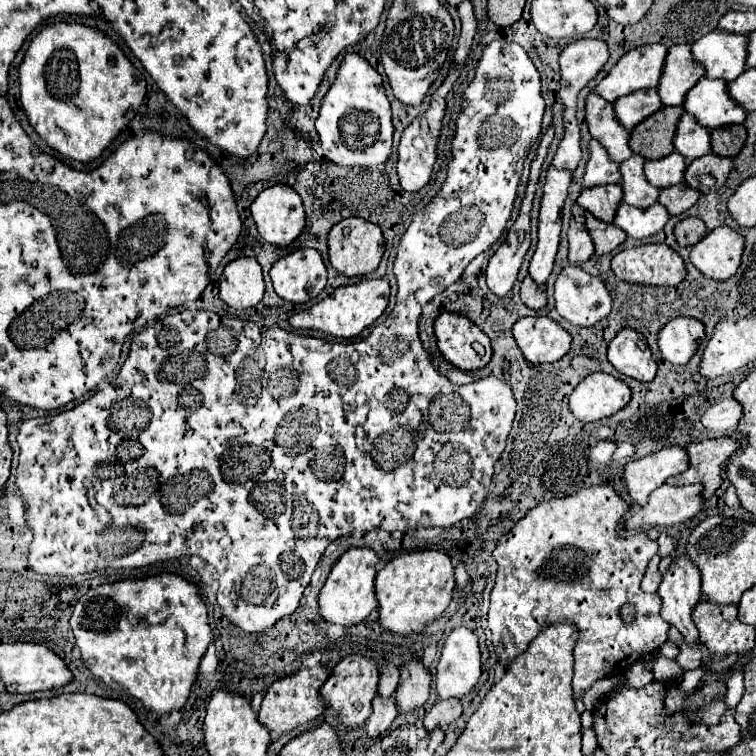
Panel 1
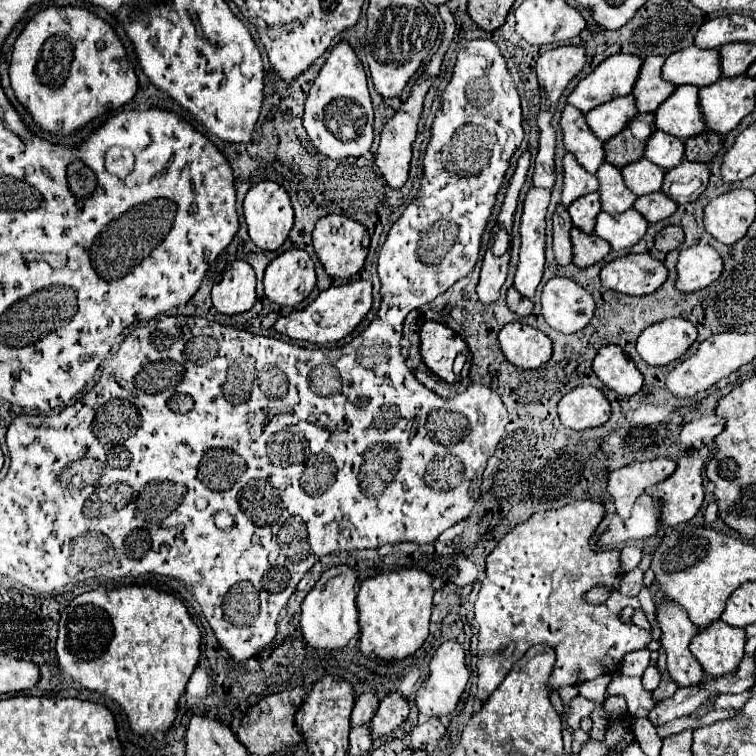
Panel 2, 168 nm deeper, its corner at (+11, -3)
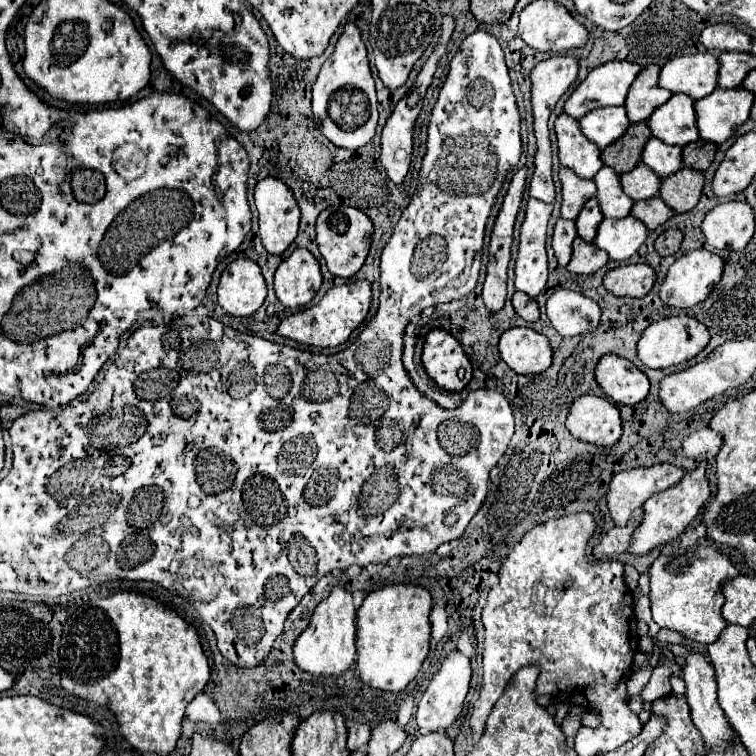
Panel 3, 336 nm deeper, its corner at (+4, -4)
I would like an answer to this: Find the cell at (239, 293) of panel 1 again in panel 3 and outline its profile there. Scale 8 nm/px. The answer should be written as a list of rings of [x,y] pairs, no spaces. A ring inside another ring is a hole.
[[[238,258],[226,266],[218,284],[218,302],[232,316],[254,314],[266,298],[260,266],[254,260]]]

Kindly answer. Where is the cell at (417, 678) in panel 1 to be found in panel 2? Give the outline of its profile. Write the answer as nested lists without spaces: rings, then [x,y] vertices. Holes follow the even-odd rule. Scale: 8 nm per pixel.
[[[391,693],[387,697],[383,697],[375,717],[371,719],[371,733],[375,737],[385,737],[391,735],[409,715],[409,703],[407,699],[399,697],[397,693]]]

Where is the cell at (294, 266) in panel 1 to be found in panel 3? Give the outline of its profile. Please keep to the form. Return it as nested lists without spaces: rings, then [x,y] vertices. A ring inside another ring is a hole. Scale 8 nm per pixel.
[[[296,248],[274,274],[274,292],[286,308],[308,304],[320,290],[320,284],[320,264],[306,248]]]

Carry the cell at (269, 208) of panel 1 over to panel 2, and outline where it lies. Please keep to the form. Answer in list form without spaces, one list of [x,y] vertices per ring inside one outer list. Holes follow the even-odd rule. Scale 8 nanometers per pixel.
[[[259,181],[247,191],[243,209],[245,209],[245,221],[249,225],[249,237],[253,239],[253,243],[265,251],[277,251],[285,243],[293,227],[293,207],[285,189],[275,181]]]

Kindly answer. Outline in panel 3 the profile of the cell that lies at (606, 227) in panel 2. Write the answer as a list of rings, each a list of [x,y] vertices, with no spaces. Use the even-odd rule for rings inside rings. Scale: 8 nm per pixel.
[[[604,218],[598,226],[598,234],[594,244],[608,252],[612,260],[628,260],[648,238],[648,228],[632,218]]]

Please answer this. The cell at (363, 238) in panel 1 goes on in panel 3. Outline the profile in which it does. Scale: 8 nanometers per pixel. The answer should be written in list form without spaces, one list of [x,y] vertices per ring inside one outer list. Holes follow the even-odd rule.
[[[332,206],[324,210],[316,222],[316,242],[322,258],[326,260],[328,270],[338,278],[352,278],[364,264],[370,244],[372,244],[374,226],[368,216],[350,206]]]

